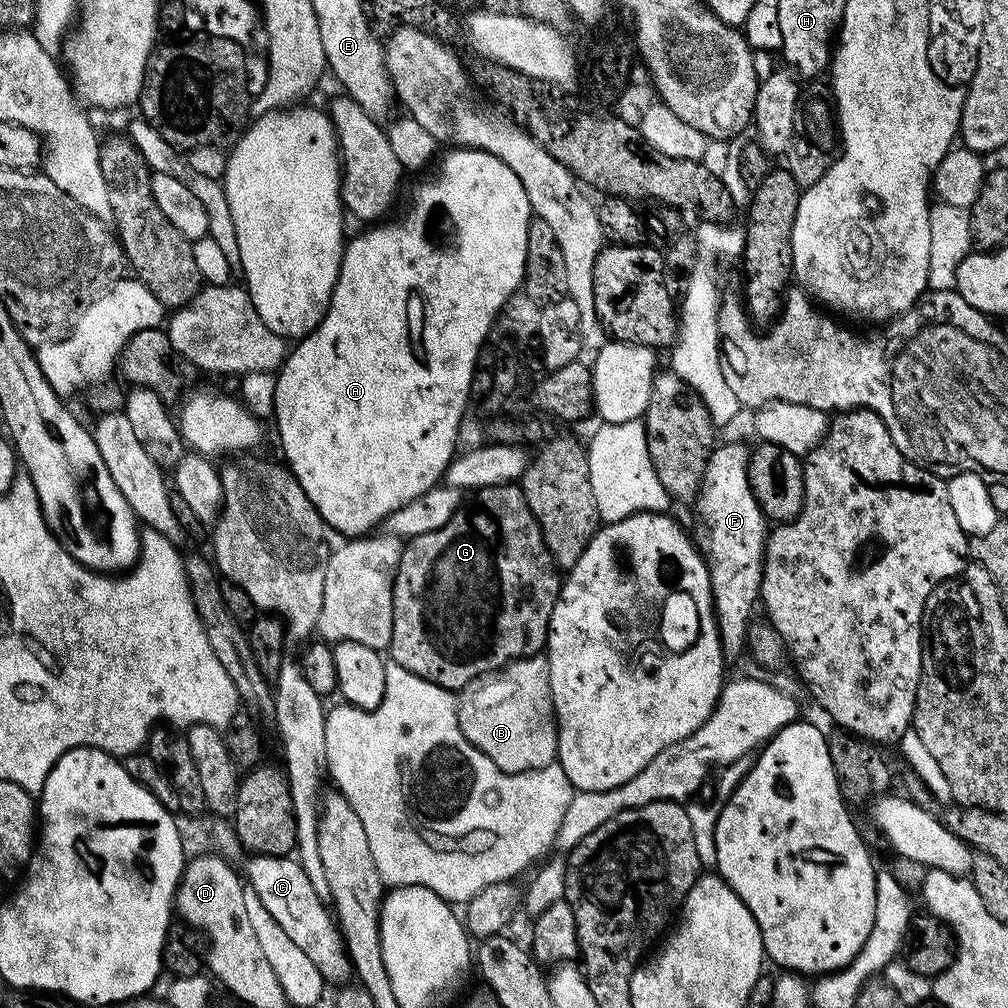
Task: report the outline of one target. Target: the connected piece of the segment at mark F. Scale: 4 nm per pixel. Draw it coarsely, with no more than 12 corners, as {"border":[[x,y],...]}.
{"border":[[717,443],[694,507],[725,657],[745,655],[770,531],[749,449]]}

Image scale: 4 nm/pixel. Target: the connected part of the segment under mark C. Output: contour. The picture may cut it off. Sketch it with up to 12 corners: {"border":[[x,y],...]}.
{"border":[[293,857],[244,876],[329,985],[354,974],[339,927]]}

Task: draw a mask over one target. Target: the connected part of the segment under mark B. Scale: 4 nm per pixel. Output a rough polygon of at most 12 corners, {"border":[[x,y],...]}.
{"border":[[547,655],[474,677],[464,737],[504,772],[556,760]]}

